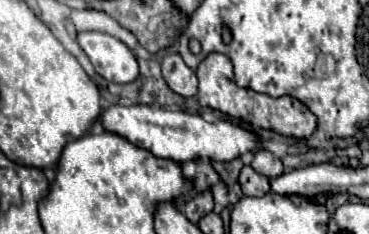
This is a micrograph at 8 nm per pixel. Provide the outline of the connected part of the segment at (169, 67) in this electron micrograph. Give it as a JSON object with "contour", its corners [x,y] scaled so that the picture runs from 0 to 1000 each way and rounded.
{"contour":[[[458,222],[442,256],[436,256],[436,291],[442,291],[442,333],[453,350],[453,368],[491,402],[491,410],[528,410],[534,402],[534,325],[528,299],[518,299],[491,231],[480,222]]]}

